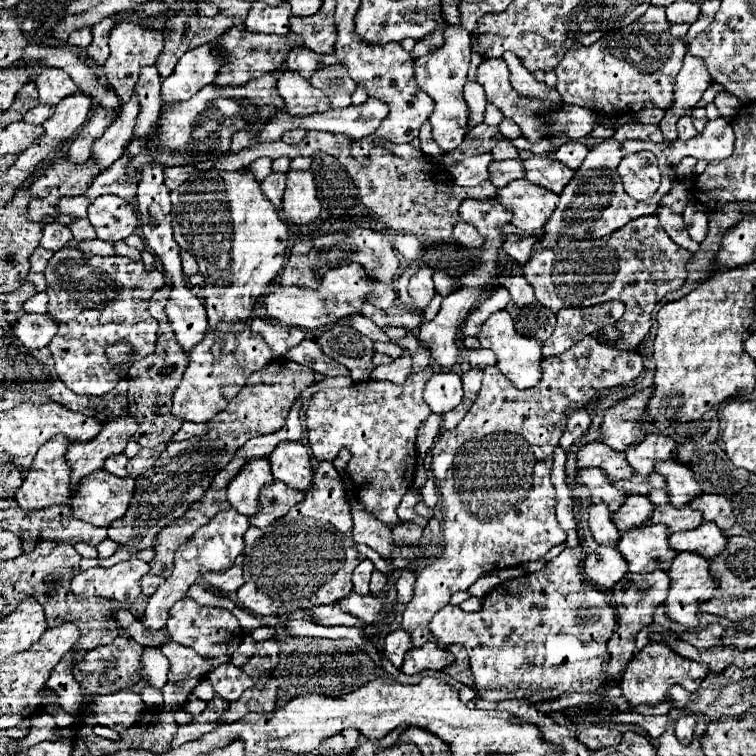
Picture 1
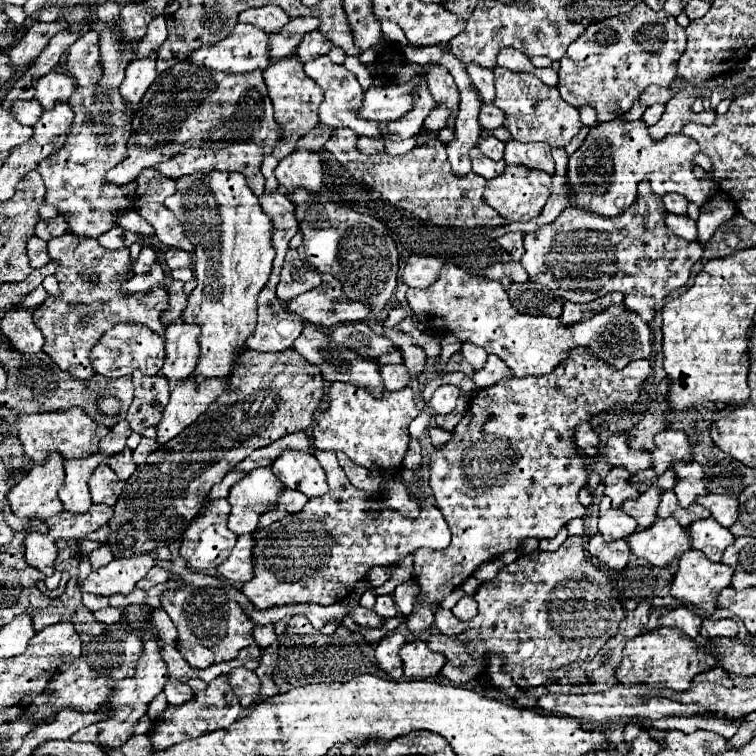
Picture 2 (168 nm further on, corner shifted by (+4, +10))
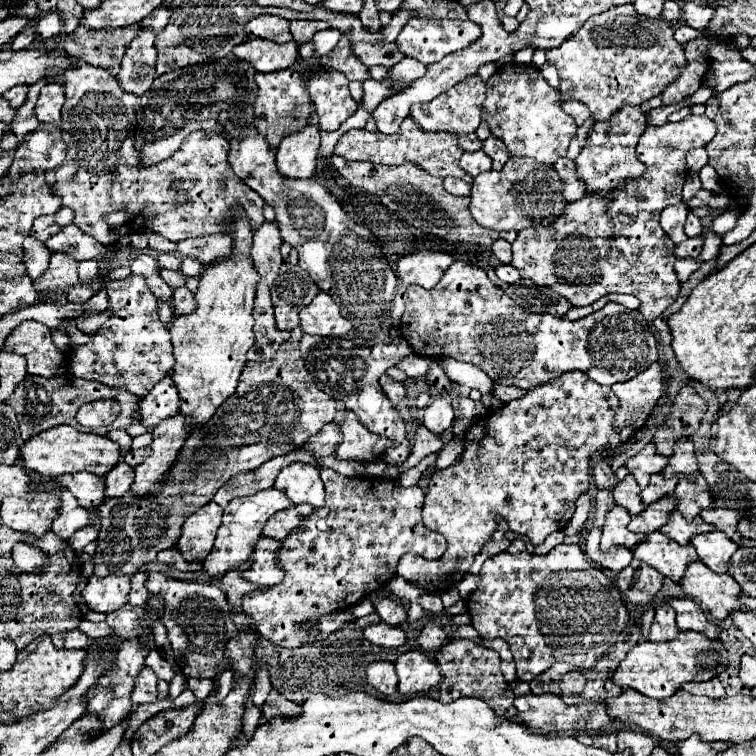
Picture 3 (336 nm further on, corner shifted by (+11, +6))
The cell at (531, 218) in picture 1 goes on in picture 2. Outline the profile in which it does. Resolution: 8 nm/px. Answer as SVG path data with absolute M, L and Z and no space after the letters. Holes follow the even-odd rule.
M506 166L504 174L492 178L486 182L486 190L484 190L484 202L490 204L502 218L506 218L508 222L516 222L516 220L530 220L536 218L546 200L552 194L552 176L540 172L540 170L532 170L532 168L524 168L524 166Z

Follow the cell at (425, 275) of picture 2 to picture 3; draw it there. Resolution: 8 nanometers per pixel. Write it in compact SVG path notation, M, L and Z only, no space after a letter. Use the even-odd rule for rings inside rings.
M417 250L399 260L397 276L405 284L433 288L453 262L453 256L443 250Z

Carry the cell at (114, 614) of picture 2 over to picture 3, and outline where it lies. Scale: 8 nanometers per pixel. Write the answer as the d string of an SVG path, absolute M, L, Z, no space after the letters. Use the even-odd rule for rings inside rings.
M81 620L79 630L85 632L89 638L103 638L113 632L107 622L89 622L89 620Z

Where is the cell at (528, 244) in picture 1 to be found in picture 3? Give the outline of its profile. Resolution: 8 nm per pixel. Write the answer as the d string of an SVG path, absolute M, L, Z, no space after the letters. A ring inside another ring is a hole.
M507 240L493 242L493 254L501 260L501 264L511 264L511 244Z

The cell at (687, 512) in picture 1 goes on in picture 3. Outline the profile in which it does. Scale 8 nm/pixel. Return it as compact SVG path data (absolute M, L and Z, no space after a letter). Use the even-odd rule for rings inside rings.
M677 510L671 514L669 522L661 528L661 532L663 532L665 536L673 538L673 540L679 542L679 544L689 544L693 536L703 534L703 532L711 532L711 530L713 530L713 528L711 528L709 524L705 524L699 516L697 516L695 520L687 520L687 518L683 518Z

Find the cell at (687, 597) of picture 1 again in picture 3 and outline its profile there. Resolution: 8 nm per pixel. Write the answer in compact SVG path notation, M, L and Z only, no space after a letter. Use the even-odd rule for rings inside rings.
M703 562L689 564L681 588L685 596L701 604L717 620L727 618L731 612L745 610L739 602L739 596L743 594L741 586L729 574L715 574Z

